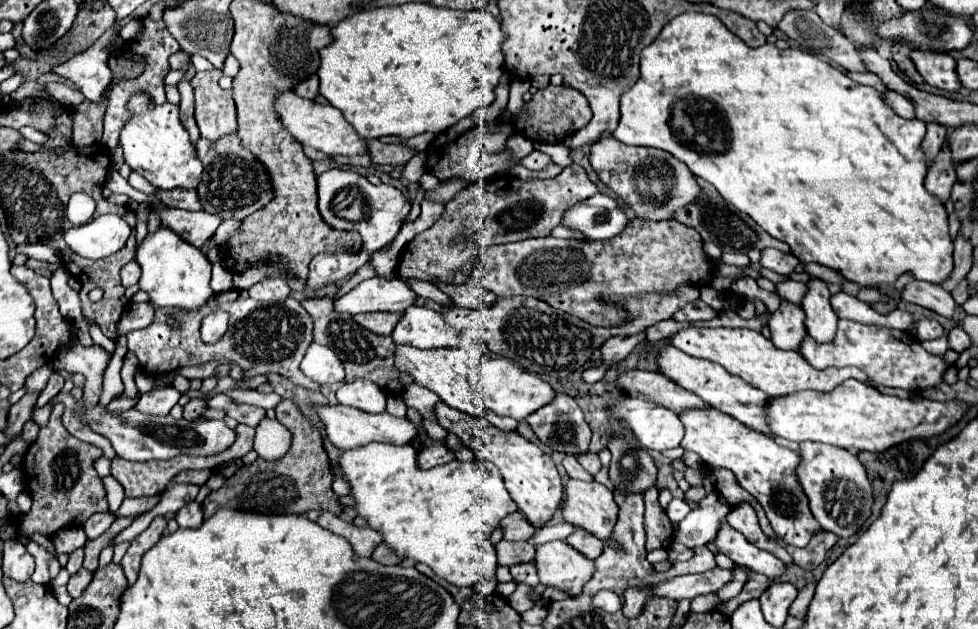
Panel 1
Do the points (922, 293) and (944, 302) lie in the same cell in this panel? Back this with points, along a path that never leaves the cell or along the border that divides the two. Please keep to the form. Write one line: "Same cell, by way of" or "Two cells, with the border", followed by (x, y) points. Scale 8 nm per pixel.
Same cell, by way of (936, 304)

